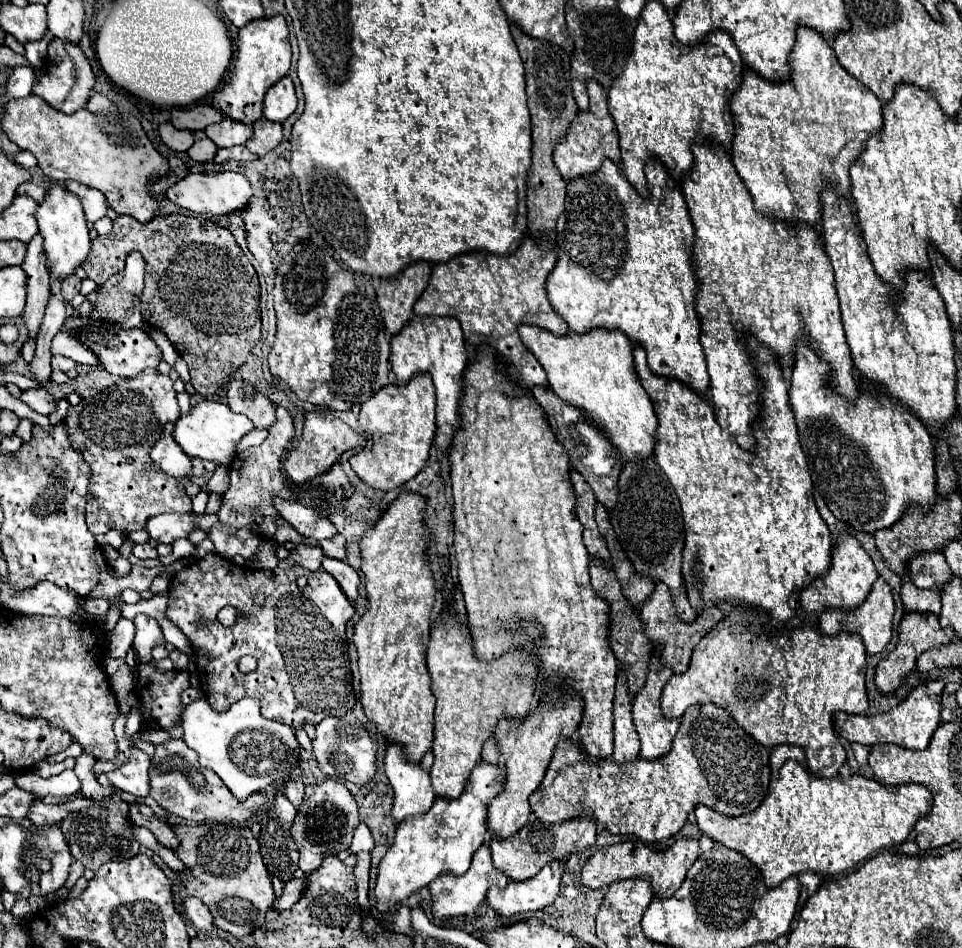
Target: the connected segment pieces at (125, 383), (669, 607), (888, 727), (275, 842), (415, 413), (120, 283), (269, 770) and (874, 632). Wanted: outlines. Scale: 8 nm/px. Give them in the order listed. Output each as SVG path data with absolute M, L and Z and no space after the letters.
M145 369L133 379L121 379L103 389L99 395L81 399L79 405L69 407L63 419L69 441L91 467L91 481L87 491L87 527L93 535L107 533L109 529L117 529L121 533L139 531L145 529L153 515L161 513L191 513L191 499L187 497L183 485L173 477L167 477L161 469L155 469L155 463L149 457L149 451L161 437L163 423L175 423L179 417L181 411L173 391L173 381L155 369Z
M655 583L655 589L651 593L651 597L647 601L641 603L639 607L641 619L645 621L645 633L649 635L649 639L661 647L661 661L673 669L673 673L683 673L689 665L693 647L705 637L707 631L711 631L721 619L723 619L723 611L719 607L709 607L707 611L703 611L701 615L697 615L695 621L685 623L679 619L675 607L673 607L673 597L671 591L665 583Z
M931 679L927 683L917 685L915 689L909 691L909 695L891 711L879 713L879 715L849 715L845 711L839 711L835 715L835 729L837 733L847 739L855 741L861 745L879 745L879 743L895 743L903 745L905 749L925 749L931 741L933 731L939 727L941 717L941 691L943 691L943 681L941 679Z
M277 793L269 811L261 815L261 857L271 877L289 881L297 871L297 845L291 837L291 823L295 819L295 807L285 795Z
M417 375L409 385L385 385L360 406L359 425L369 435L369 445L353 455L353 471L371 487L389 491L413 479L427 463L435 439L435 387L431 375Z
M135 251L127 257L127 265L121 273L109 277L101 287L95 287L89 295L87 301L93 305L91 317L99 319L99 321L111 321L111 323L119 323L125 329L139 329L143 327L143 319L141 319L141 307L139 307L139 297L143 291L143 277L145 277L145 261L143 257Z
M249 697L239 699L223 713L213 711L205 699L197 699L183 713L183 731L183 741L197 751L199 763L213 769L239 801L269 785L285 783L299 759L295 729L263 717L259 701Z
M877 577L877 581L873 583L873 589L869 591L867 599L863 601L863 605L857 605L849 611L841 611L841 609L827 609L819 615L819 627L823 633L827 635L835 635L835 633L841 633L841 631L847 631L847 633L857 633L863 637L863 643L865 643L865 649L869 655L875 655L879 651L883 651L887 647L887 643L891 641L891 621L893 621L893 595L891 595L891 587L881 579Z

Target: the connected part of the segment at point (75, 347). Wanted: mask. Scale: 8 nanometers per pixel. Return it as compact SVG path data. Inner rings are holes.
M61 331L59 335L53 337L53 343L51 343L51 353L53 355L65 355L81 365L91 365L91 367L97 367L101 365L101 361L97 359L97 355L87 347L83 345L79 339L75 339L71 333L67 331Z

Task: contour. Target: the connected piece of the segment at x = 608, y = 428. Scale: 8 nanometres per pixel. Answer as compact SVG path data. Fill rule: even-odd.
M519 325L527 349L539 359L551 389L567 403L587 411L617 445L623 461L653 457L655 413L647 391L633 367L633 345L619 329L591 329L587 333L555 335L535 325Z

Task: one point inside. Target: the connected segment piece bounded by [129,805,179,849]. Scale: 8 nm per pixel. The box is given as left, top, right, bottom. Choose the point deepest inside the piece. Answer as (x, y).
(164, 833)

